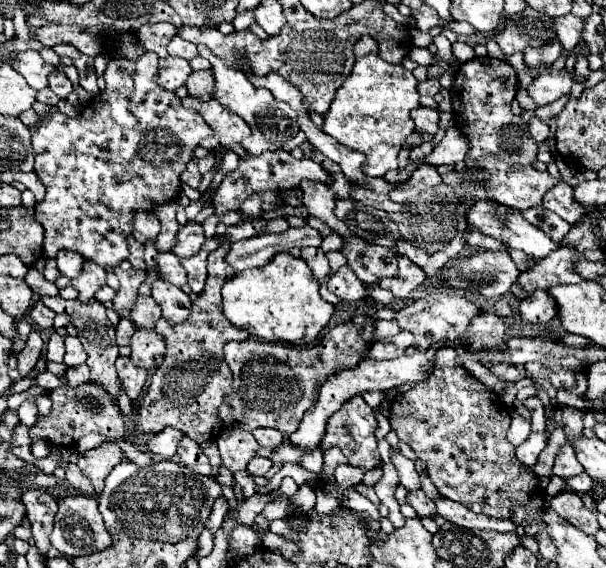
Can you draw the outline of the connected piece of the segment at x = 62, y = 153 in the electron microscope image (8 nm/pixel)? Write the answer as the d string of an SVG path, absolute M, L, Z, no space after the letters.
M146 52L142 54L138 60L128 60L128 58L120 58L120 60L110 60L104 72L104 80L106 80L106 90L100 92L98 96L92 98L90 106L84 106L84 110L80 112L80 116L76 118L68 118L62 112L56 112L52 116L42 118L34 128L30 128L32 132L32 148L34 148L34 172L38 174L38 178L42 180L42 184L46 186L46 196L42 202L36 204L36 218L44 228L44 254L48 258L56 258L56 254L60 250L70 250L70 252L78 252L80 256L84 256L86 260L106 268L106 266L118 266L120 262L128 260L130 250L128 250L128 236L132 236L134 230L134 218L138 212L144 210L152 210L158 204L170 202L178 192L180 192L180 174L186 170L188 162L194 158L194 148L200 144L202 138L210 136L212 130L206 126L206 120L196 112L196 110L188 110L182 106L180 98L176 96L176 92L164 90L156 80L158 80L158 54L154 52Z

